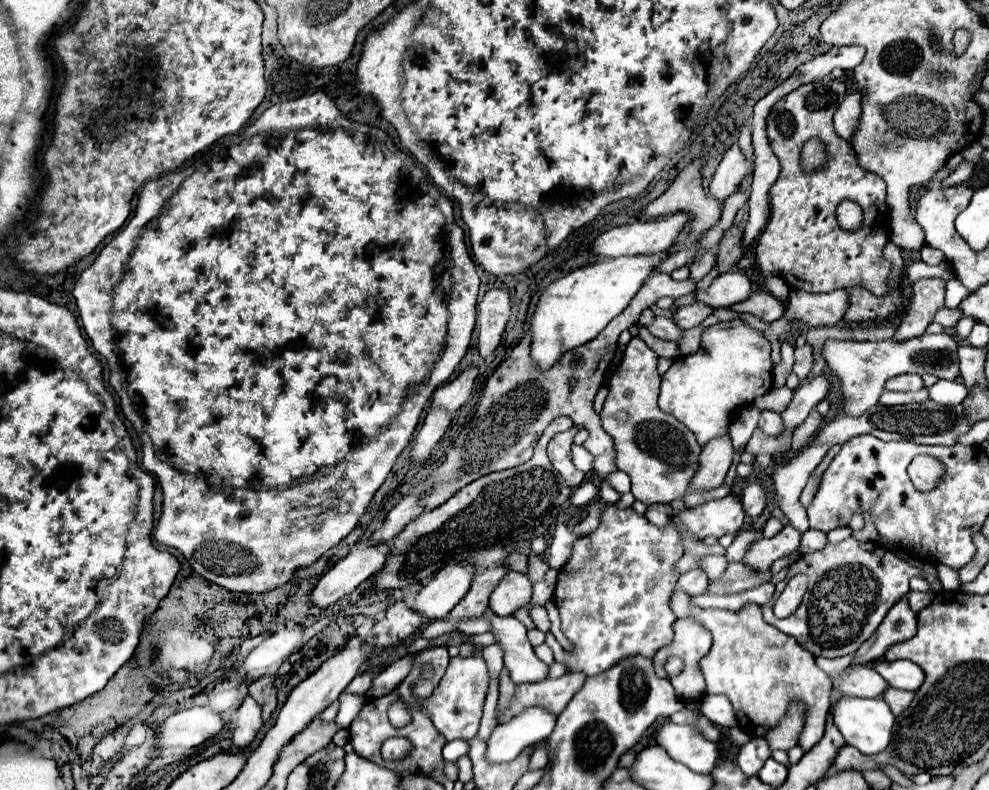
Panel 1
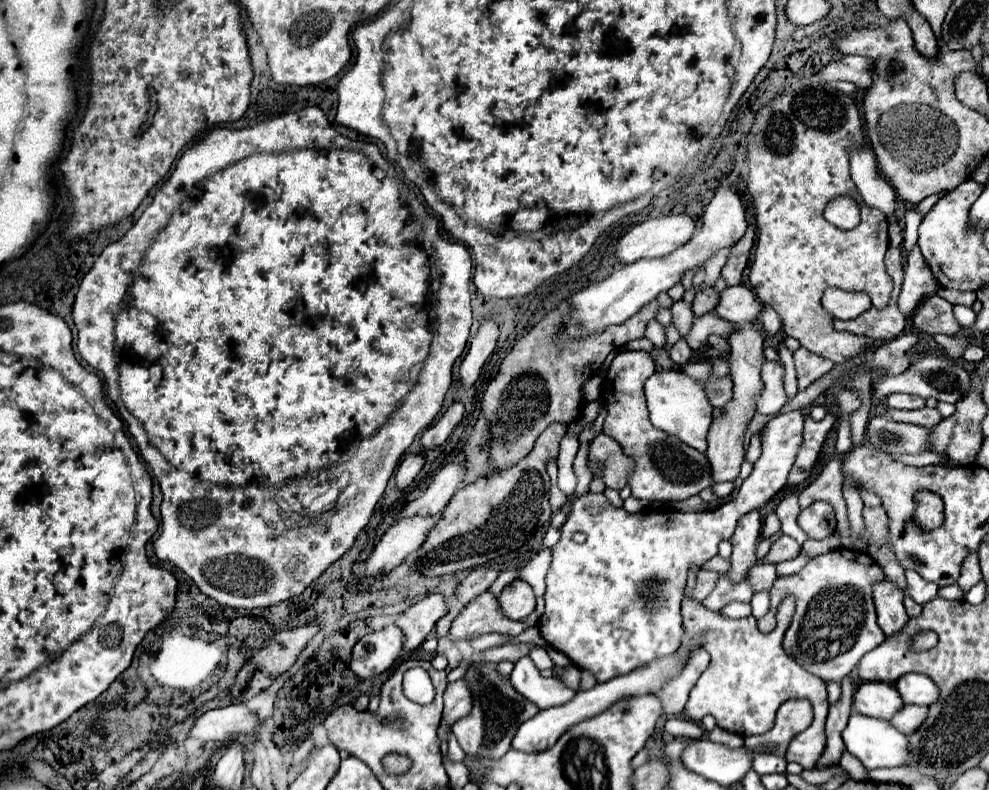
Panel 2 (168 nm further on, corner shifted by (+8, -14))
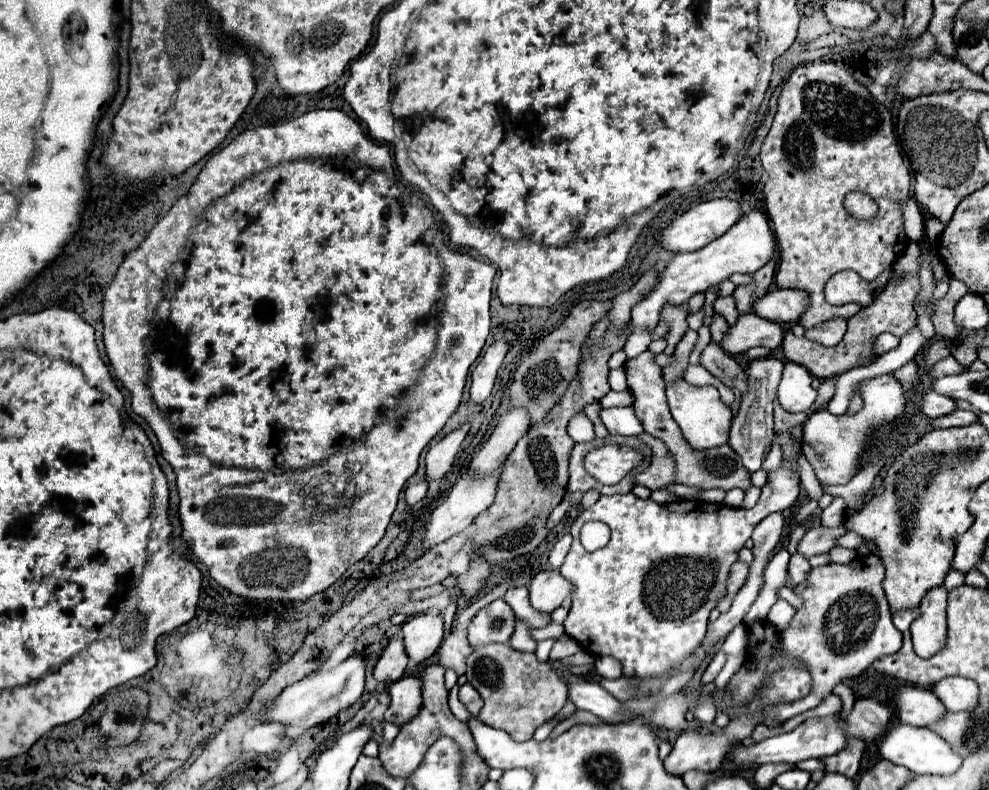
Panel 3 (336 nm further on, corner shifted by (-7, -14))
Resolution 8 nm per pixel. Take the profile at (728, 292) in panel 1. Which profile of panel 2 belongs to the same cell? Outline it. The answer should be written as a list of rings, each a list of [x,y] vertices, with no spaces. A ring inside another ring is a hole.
[[[732,286],[722,292],[720,304],[716,306],[714,312],[724,320],[730,320],[738,326],[746,326],[758,320],[764,306],[766,304],[760,302],[760,298],[746,286]]]

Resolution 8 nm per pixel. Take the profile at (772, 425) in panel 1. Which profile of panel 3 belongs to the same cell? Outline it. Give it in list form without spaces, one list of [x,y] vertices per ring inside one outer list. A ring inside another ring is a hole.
[[[773,442],[773,446],[771,446],[771,450],[769,450],[769,454],[767,454],[767,458],[765,458],[765,462],[763,462],[761,468],[763,468],[765,472],[771,472],[771,470],[779,468],[781,458],[783,458],[783,454],[781,454],[781,446],[779,446],[777,442]]]

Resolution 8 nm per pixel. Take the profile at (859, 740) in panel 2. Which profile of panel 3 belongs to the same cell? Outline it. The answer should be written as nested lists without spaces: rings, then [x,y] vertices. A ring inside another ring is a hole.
[[[891,722],[887,726],[887,732],[875,742],[877,744],[877,752],[881,754],[881,758],[897,764],[897,766],[905,766],[915,774],[953,774],[959,770],[963,758],[959,754],[955,754],[949,744],[945,740],[941,740],[935,732],[931,732],[929,728],[917,728],[917,726],[909,726],[909,724],[899,724],[899,722]]]

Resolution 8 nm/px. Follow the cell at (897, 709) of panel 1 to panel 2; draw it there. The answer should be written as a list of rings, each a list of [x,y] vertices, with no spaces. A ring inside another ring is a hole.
[[[904,706],[890,722],[904,734],[912,734],[916,732],[916,728],[920,728],[924,724],[924,716],[928,716],[928,708],[924,706]]]

